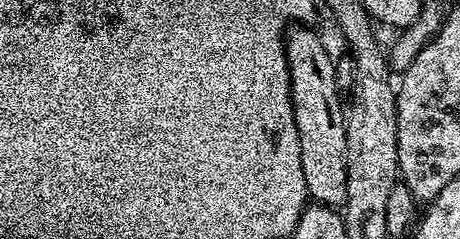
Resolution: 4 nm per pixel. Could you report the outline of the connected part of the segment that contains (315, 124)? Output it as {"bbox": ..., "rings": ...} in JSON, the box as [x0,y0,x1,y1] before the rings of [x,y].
{"bbox":[284,26,347,206],"rings":[[[293,26],[284,33],[285,57],[289,67],[289,96],[293,100],[295,126],[299,134],[299,162],[303,162],[303,182],[310,201],[330,206],[344,205],[347,198],[347,138],[343,96],[335,84],[334,57],[329,57],[325,44],[309,26]]]}

